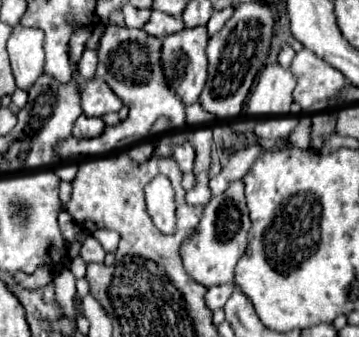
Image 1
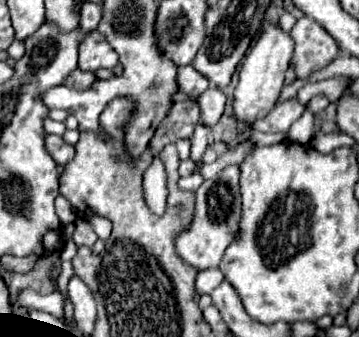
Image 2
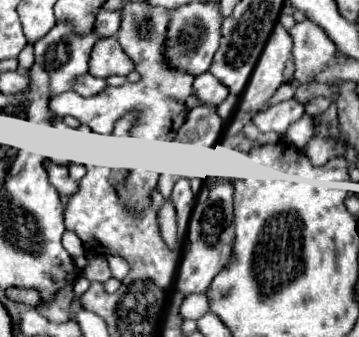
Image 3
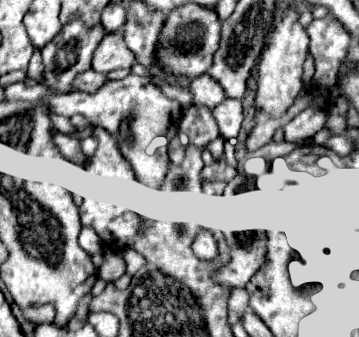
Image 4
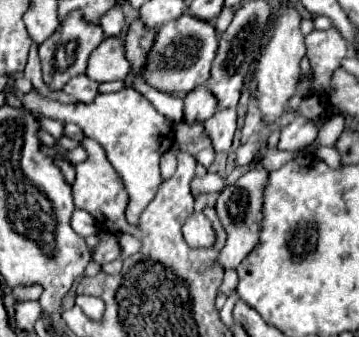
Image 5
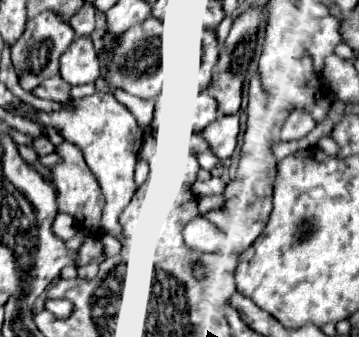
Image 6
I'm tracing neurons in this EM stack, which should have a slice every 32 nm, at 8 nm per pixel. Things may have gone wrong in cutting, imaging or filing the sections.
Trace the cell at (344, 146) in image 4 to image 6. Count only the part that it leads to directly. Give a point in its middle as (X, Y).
(327, 144)

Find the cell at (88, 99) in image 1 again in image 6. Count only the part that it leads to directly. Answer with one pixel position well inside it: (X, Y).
(80, 65)

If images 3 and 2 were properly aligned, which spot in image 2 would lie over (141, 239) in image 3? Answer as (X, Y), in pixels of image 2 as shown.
(129, 201)

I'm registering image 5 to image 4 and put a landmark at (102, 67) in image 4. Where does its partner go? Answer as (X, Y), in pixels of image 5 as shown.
(98, 77)

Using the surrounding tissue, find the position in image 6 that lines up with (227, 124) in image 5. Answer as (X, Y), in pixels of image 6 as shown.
(230, 127)

